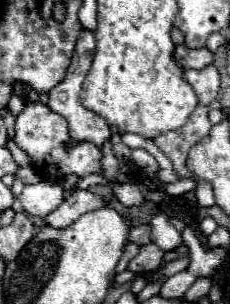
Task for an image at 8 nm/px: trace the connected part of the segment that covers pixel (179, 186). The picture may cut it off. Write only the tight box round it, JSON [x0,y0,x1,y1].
[170,177,196,195]

